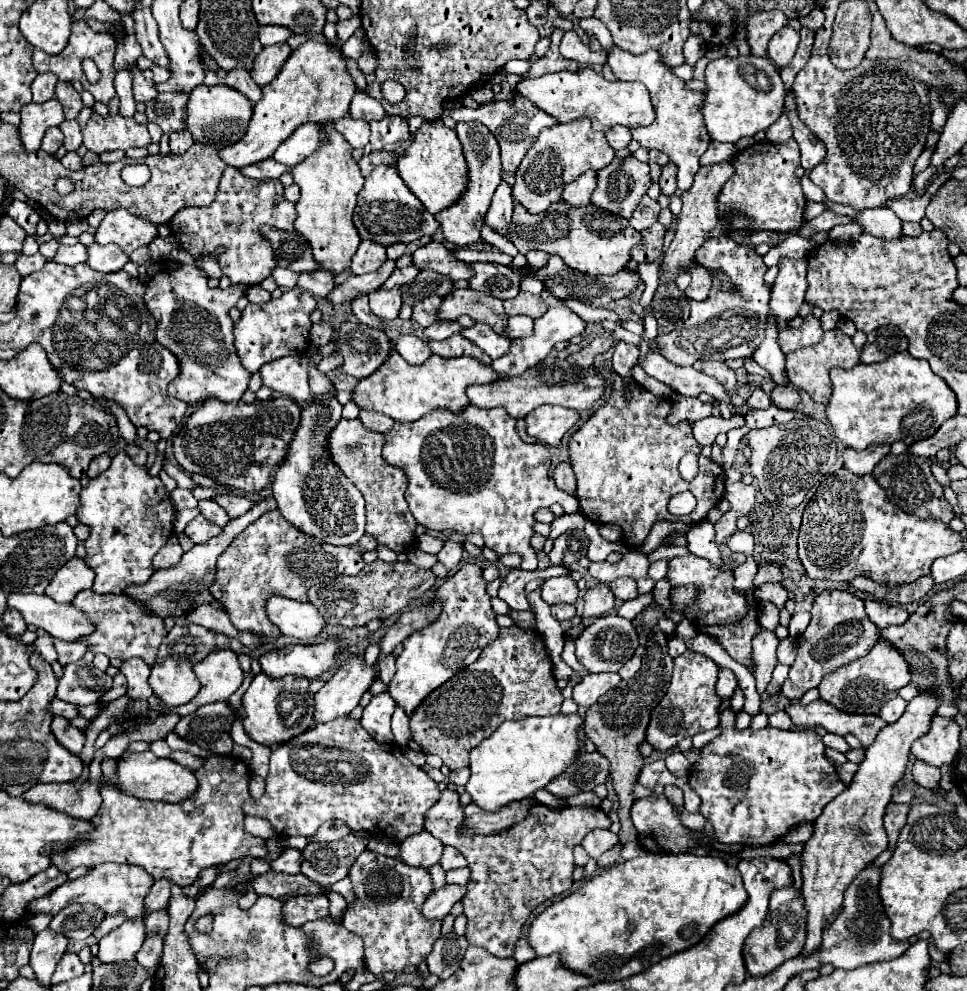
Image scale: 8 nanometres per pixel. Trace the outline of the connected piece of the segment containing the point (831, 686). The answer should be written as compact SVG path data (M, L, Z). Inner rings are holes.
M878 640L868 656L838 668L836 672L824 676L820 682L820 698L842 712L850 714L878 714L878 710L892 698L898 696L898 690L910 682L910 668L904 656L888 642Z

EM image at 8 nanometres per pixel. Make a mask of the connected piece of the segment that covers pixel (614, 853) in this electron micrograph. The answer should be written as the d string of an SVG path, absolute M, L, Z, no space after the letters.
M618 844L618 848L614 848L614 850L604 852L604 854L596 860L596 864L598 864L600 868L606 868L606 866L610 866L610 864L620 862L620 848L622 848L622 844Z

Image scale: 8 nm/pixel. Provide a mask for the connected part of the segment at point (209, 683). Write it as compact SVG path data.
M216 650L212 656L206 656L200 664L194 668L202 688L200 692L188 702L179 707L165 707L161 700L154 694L147 700L149 708L159 715L178 714L181 717L194 714L200 706L218 702L218 700L228 700L244 682L244 672L238 664L238 656L232 650Z

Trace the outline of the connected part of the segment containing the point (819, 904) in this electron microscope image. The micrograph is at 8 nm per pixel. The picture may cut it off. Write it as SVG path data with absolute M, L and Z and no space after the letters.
M920 692L918 696L914 696L908 702L906 712L900 716L900 720L882 728L874 744L866 748L866 758L848 788L828 806L824 806L824 812L814 822L814 834L800 852L804 878L802 894L808 910L808 938L802 954L812 954L820 946L822 930L840 910L844 890L848 888L850 880L888 848L888 836L882 822L884 810L890 802L894 784L904 776L912 742L930 730L936 708L936 694Z

